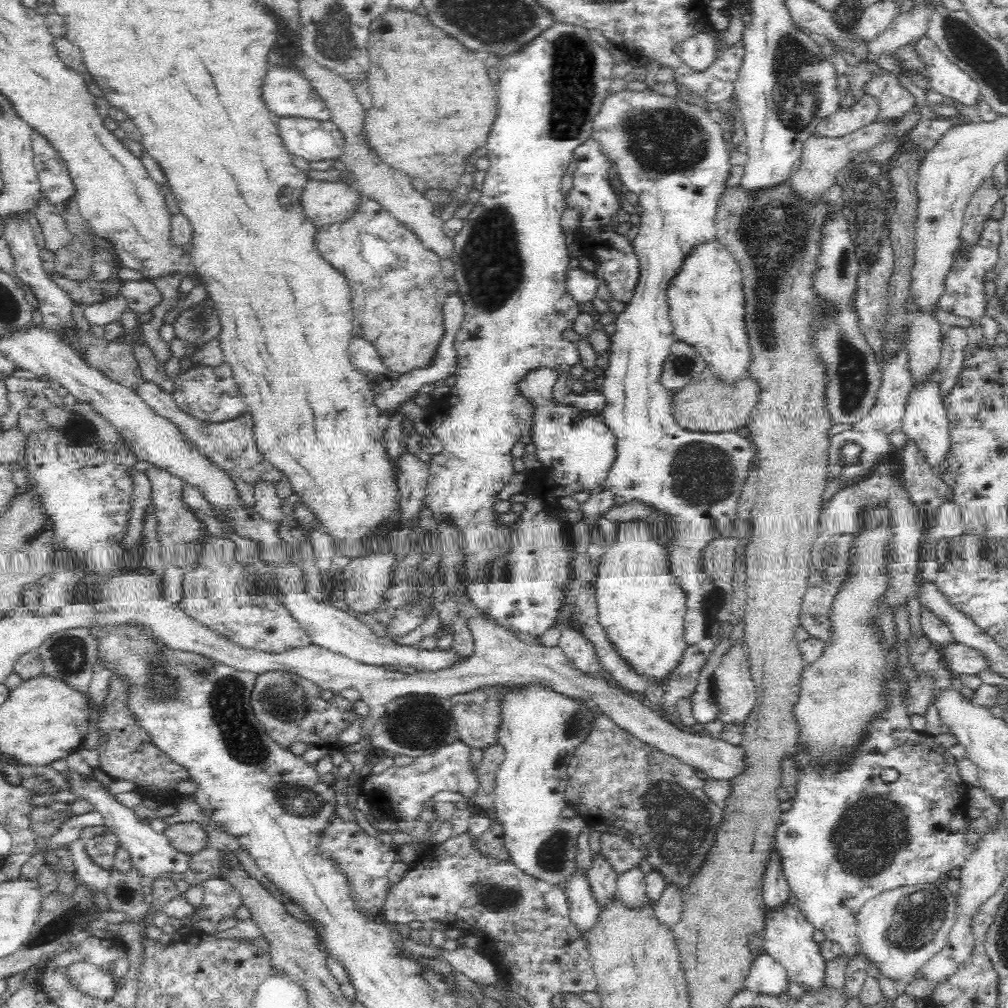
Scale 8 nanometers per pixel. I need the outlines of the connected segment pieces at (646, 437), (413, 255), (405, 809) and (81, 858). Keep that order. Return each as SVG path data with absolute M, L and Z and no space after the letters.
M648 88L643 91L626 91L623 89L618 92L609 94L602 103L599 113L595 116L593 122L592 139L600 143L602 153L611 161L611 163L616 164L616 172L620 174L620 180L622 184L628 188L628 191L633 192L638 195L640 199L637 208L639 209L640 221L639 221L639 233L631 241L632 249L638 257L638 262L640 263L640 277L638 283L634 288L634 294L630 298L630 302L626 302L624 311L615 317L616 331L614 335L611 336L611 345L608 348L609 354L609 365L607 369L604 370L605 379L602 386L599 388L603 396L606 397L606 406L604 410L600 413L603 418L603 422L608 426L608 429L614 433L616 437L616 446L614 450L616 451L616 458L606 474L606 478L602 482L598 482L598 486L594 490L590 490L590 494L599 493L602 491L608 491L612 493L612 499L614 499L614 504L612 506L620 506L620 504L628 504L632 500L638 500L638 502L644 502L648 506L652 506L664 520L663 526L659 527L662 545L666 549L666 556L668 559L668 571L670 575L674 577L674 581L678 583L678 587L682 589L684 597L686 597L686 615L684 616L685 621L685 634L684 639L688 645L694 645L698 642L704 641L708 635L708 625L711 623L710 619L706 619L704 616L704 610L716 612L719 610L718 604L724 604L720 598L719 588L714 586L710 579L708 579L708 574L704 572L704 562L702 562L702 552L704 548L716 540L716 538L731 537L732 532L734 532L734 524L736 520L736 506L738 506L738 498L740 498L740 492L742 492L742 484L746 482L748 478L748 472L750 472L751 463L756 463L756 449L752 446L752 443L747 436L739 435L736 432L722 431L721 433L699 433L690 432L682 427L678 427L673 420L672 413L672 393L668 392L668 389L660 385L660 374L662 374L662 364L666 360L668 354L670 354L671 346L677 341L674 334L674 327L669 315L669 306L667 303L666 291L670 285L670 282L674 278L678 277L678 274L682 272L682 266L684 266L687 256L694 250L697 246L706 244L707 242L712 242L716 239L717 230L715 227L714 218L717 212L717 203L721 198L721 195L726 190L726 181L729 178L729 173L732 168L730 164L729 151L726 147L727 142L724 141L723 128L719 126L712 117L710 117L710 111L703 109L698 105L691 103L686 103L682 99L667 97L666 95L661 95L659 93L653 94Z
M362 196L357 210L350 217L344 222L318 227L314 240L315 248L322 258L350 282L354 292L354 318L362 328L362 336L376 347L382 362L399 375L414 368L426 368L426 364L432 362L438 342L444 335L442 308L451 294L446 289L446 274L440 264L442 259L426 248L414 231L408 230L380 203Z
M456 740L436 750L435 754L420 755L404 767L394 765L392 768L387 768L380 773L380 784L361 781L360 786L364 786L362 792L368 796L367 802L372 804L375 810L384 814L385 818L404 820L404 822L416 821L418 814L424 810L422 804L429 803L428 798L432 798L436 792L448 790L469 796L469 798L476 794L479 783L476 773L470 769L470 750L471 748L466 744Z
M78 839L70 843L68 850L71 853L71 862L80 876L81 884L90 889L104 892L110 882L111 872L92 862L86 852L84 840Z

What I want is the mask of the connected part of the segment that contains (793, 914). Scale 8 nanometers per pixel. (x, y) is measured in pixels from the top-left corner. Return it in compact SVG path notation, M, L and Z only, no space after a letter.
M789 903L777 911L767 913L765 920L764 948L786 969L788 980L794 980L806 993L819 991L824 986L826 959L819 952L819 943L813 941L815 928L804 913Z

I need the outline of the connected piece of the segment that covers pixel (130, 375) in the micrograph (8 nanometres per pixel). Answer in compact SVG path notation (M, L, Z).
M73 326L56 330L62 342L71 346L92 367L98 368L110 380L134 389L143 380L140 365L127 342L118 343L95 337L91 331Z

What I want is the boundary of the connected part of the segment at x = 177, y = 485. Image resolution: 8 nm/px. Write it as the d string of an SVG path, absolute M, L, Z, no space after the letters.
M151 464L145 471L151 484L151 498L154 504L154 516L157 518L156 539L160 543L160 559L164 565L163 594L170 602L179 605L183 599L183 578L185 574L197 569L201 546L212 536L206 531L206 526L191 511L183 501L183 486L181 478Z

